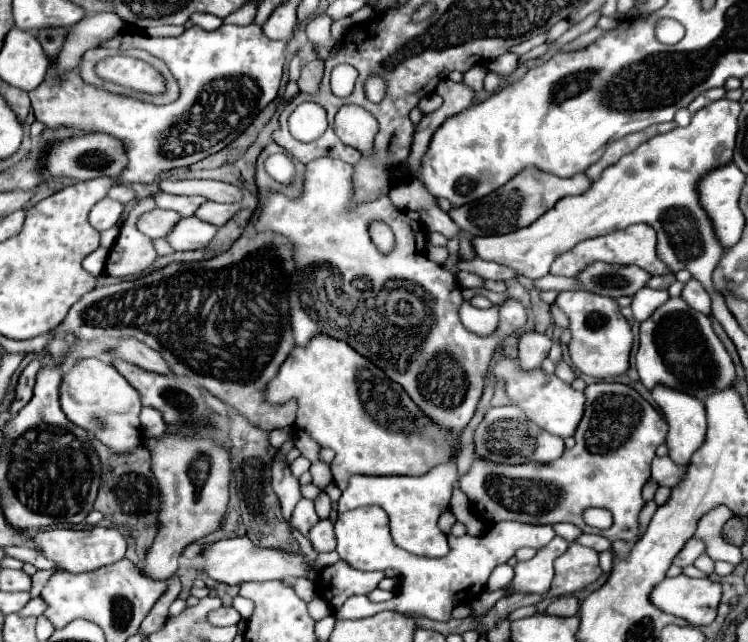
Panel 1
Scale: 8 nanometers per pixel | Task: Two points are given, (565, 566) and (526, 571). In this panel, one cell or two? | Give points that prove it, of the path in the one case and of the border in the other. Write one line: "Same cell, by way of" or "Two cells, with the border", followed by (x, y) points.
Two cells, with the border (546, 595), (548, 593), (548, 590), (550, 589), (552, 580), (555, 576), (554, 562), (560, 556), (562, 556), (562, 554), (566, 553), (569, 543)

